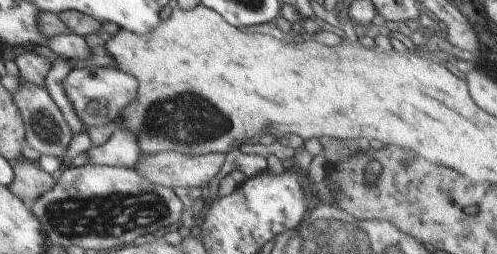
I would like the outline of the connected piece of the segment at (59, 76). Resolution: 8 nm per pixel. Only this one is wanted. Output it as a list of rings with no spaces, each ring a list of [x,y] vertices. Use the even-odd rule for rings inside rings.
[[[53,57],[53,62],[46,78],[46,89],[52,97],[52,100],[57,104],[57,107],[62,111],[74,136],[76,133],[84,130],[85,126],[76,114],[71,100],[67,97],[63,87],[63,80],[66,78],[66,75],[70,74],[70,71],[74,69],[73,66],[68,63],[68,60],[69,59],[64,57]]]

